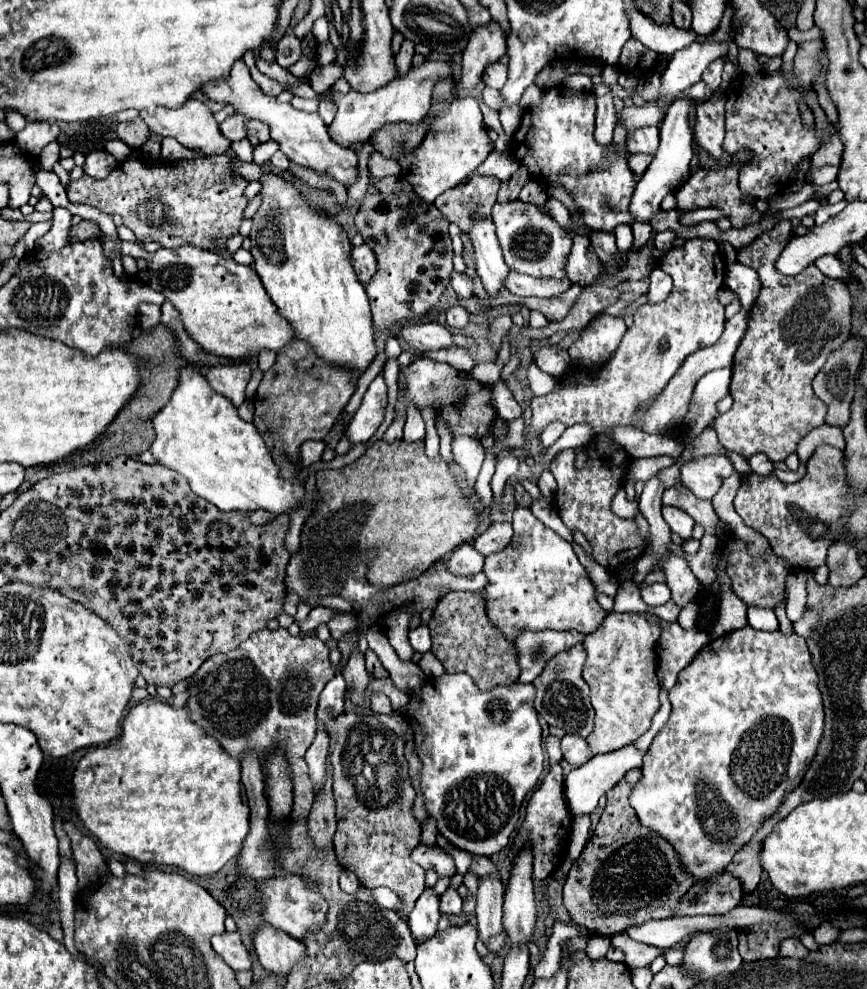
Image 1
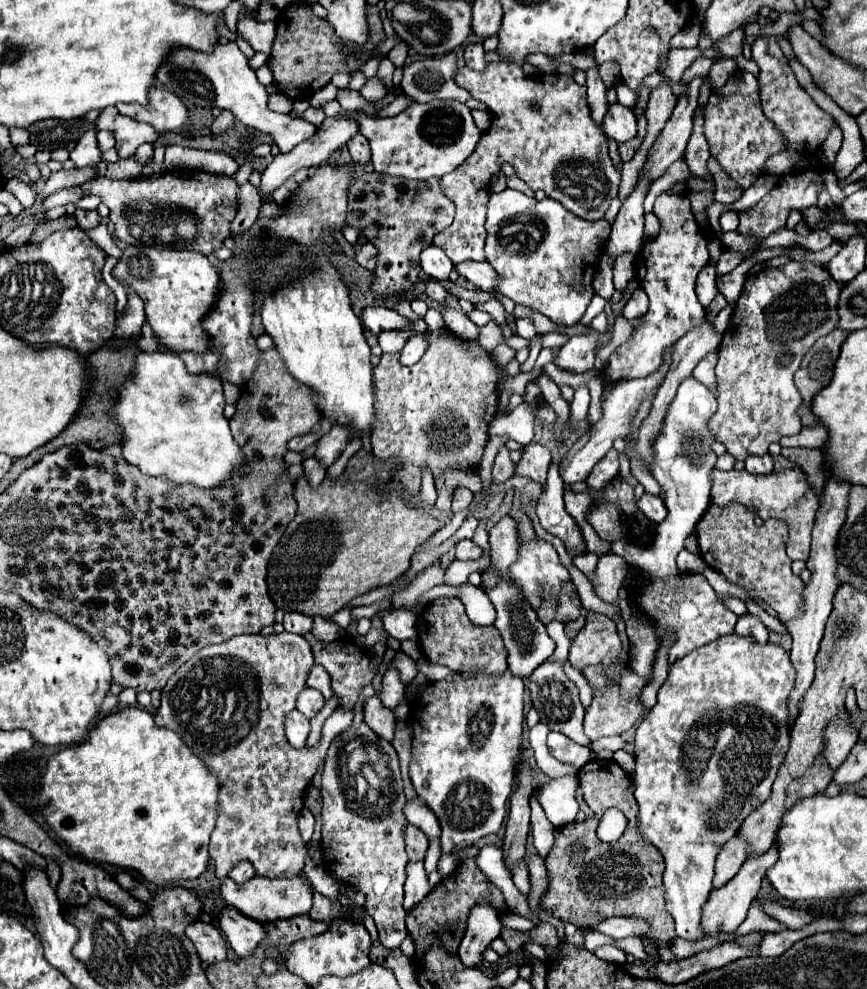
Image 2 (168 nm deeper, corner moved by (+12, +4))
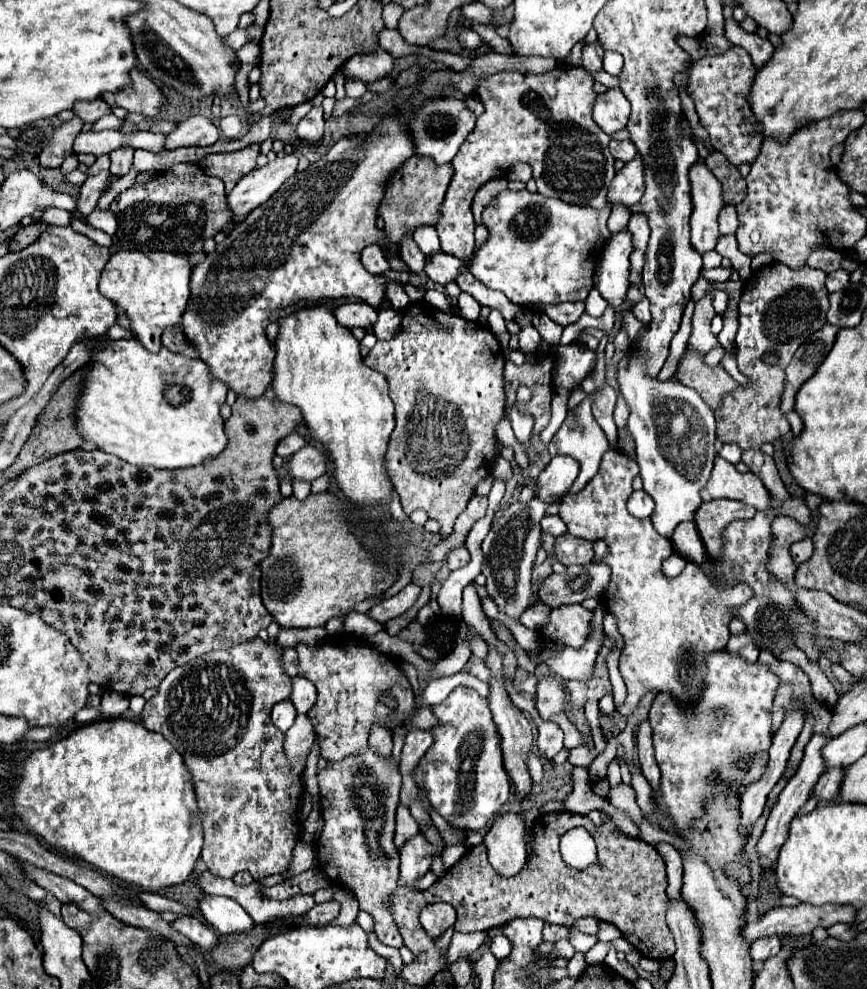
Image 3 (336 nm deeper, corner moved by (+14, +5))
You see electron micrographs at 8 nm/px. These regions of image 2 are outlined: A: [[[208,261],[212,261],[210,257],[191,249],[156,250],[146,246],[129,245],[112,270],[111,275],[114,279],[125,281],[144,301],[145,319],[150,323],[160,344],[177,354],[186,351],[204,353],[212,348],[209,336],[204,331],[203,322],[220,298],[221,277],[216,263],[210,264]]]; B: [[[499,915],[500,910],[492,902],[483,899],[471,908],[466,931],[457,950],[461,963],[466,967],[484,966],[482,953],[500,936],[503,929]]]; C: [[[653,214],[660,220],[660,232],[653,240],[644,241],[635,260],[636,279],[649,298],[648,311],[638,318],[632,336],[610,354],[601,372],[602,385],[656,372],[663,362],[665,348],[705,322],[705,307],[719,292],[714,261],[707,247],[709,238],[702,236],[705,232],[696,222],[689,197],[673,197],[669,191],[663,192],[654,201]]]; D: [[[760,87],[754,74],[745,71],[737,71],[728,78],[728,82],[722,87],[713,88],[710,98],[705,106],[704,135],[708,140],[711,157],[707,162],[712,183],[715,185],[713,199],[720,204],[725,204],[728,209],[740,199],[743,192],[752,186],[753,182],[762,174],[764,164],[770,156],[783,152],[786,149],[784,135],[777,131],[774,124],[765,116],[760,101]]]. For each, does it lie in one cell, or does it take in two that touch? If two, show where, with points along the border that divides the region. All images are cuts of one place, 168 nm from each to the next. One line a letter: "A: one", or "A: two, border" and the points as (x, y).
A: one
B: one
C: two, border (710, 259), (697, 274), (694, 288), (697, 300), (704, 307)
D: two, border (711, 157), (714, 158), (742, 192)

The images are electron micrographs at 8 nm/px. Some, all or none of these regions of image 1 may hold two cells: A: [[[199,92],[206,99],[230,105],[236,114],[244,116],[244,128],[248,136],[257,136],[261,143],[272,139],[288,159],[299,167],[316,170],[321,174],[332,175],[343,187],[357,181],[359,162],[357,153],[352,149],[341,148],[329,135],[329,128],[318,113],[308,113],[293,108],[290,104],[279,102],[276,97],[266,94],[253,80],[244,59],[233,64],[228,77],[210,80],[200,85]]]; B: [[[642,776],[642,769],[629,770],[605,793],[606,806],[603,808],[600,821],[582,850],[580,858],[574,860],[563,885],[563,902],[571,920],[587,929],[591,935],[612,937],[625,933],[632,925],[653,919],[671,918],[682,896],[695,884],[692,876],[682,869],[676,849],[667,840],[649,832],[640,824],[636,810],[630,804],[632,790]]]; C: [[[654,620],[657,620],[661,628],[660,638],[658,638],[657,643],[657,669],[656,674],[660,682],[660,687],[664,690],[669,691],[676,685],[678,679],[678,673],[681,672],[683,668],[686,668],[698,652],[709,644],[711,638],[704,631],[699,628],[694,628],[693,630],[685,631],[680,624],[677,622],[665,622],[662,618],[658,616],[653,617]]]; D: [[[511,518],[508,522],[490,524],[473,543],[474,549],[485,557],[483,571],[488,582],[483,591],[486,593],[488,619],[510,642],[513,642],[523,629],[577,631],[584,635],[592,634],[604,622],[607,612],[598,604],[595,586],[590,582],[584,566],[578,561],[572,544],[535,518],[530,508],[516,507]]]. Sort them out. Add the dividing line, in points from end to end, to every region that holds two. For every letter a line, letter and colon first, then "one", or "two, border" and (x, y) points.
A: two, border (246, 119), (253, 118), (258, 120), (268, 129), (270, 138)
B: one
C: one
D: two, border (511, 521), (512, 534), (507, 545), (500, 551), (495, 551), (485, 557)

